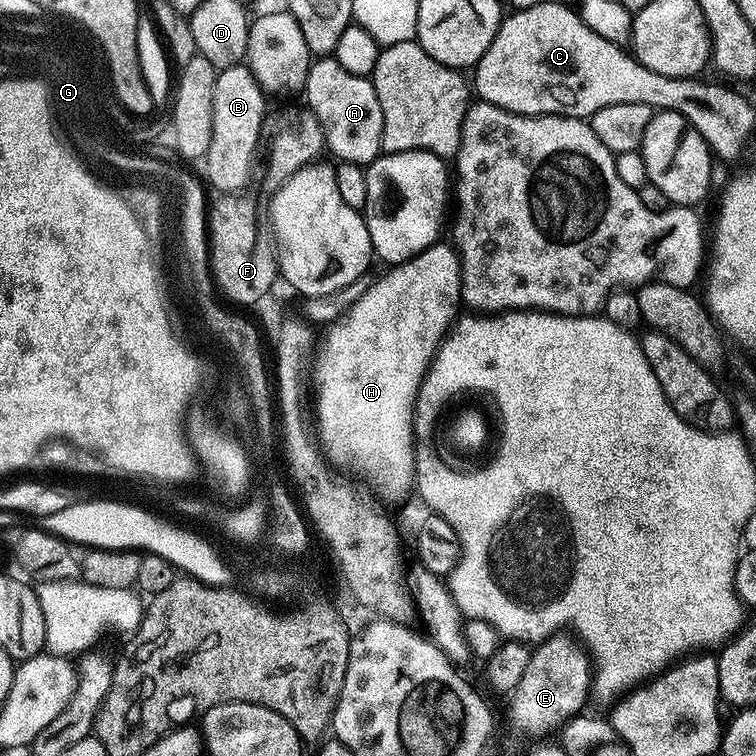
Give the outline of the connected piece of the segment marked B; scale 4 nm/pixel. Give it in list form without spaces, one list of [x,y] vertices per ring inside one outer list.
[[[243,63],[233,68],[221,68],[214,82],[214,106],[212,107],[212,133],[210,146],[202,167],[208,180],[220,194],[236,194],[248,184],[252,172],[252,159],[256,156],[256,143],[261,143],[266,109],[265,92],[260,89],[249,67]]]

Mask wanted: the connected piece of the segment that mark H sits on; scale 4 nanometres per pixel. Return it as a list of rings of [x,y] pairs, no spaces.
[[[437,242],[430,245],[424,252],[416,257],[403,261],[401,264],[389,267],[385,276],[377,275],[373,285],[366,290],[366,294],[358,298],[348,312],[337,317],[335,321],[327,325],[328,333],[324,336],[324,341],[320,344],[320,349],[316,352],[316,365],[311,365],[310,376],[312,372],[312,384],[316,387],[316,428],[320,431],[319,447],[322,452],[329,455],[332,459],[331,467],[340,470],[345,467],[349,470],[358,470],[360,484],[366,486],[380,500],[385,500],[388,504],[396,504],[399,500],[404,500],[408,495],[413,495],[414,485],[416,483],[416,472],[418,463],[416,463],[416,452],[412,449],[412,424],[414,428],[414,417],[416,415],[416,395],[420,392],[420,387],[424,381],[425,374],[432,367],[432,360],[436,352],[444,343],[449,335],[450,329],[455,325],[458,319],[458,311],[462,301],[460,298],[460,258],[456,254],[456,249],[451,243],[443,244]]]

